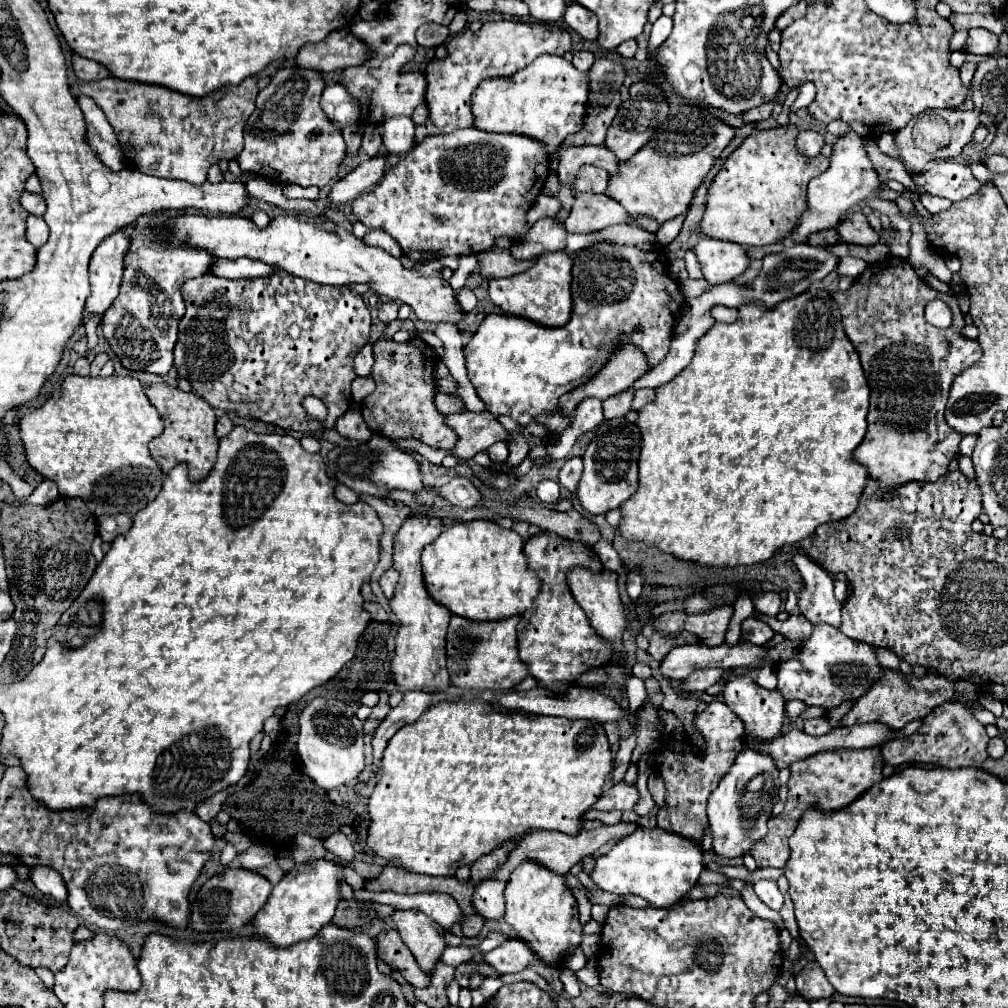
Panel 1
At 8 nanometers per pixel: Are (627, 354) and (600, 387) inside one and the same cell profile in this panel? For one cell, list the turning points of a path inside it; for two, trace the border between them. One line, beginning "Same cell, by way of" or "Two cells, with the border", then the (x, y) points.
Same cell, by way of (611, 371)

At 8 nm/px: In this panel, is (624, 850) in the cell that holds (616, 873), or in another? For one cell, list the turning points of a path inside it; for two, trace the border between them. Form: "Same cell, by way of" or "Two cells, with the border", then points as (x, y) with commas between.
Same cell, by way of (619, 862)

